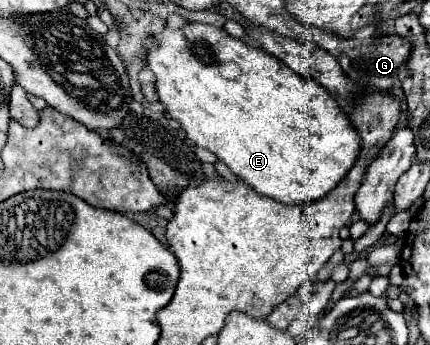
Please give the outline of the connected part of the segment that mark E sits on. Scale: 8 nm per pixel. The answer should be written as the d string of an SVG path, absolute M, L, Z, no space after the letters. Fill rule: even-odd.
M185 23L181 29L173 29L171 25L165 25L163 33L155 35L151 39L151 47L145 53L145 67L149 71L153 71L153 75L155 75L155 91L159 95L159 101L165 105L165 113L169 113L171 119L175 119L177 123L181 123L183 131L187 133L187 139L191 139L197 147L203 147L203 149L209 149L211 153L215 153L217 159L221 159L239 179L243 179L245 183L249 183L251 187L255 187L255 191L261 193L261 195L265 195L265 197L271 197L271 199L281 201L281 203L295 203L295 205L303 205L303 203L311 203L315 199L321 199L323 195L327 195L343 179L343 175L353 167L353 163L357 159L357 153L359 153L359 147L361 147L361 139L355 133L351 121L347 119L343 107L337 103L337 99L327 89L323 89L313 79L307 79L307 77L291 71L285 63L281 63L273 55L265 53L263 49L249 47L241 39L235 39L235 37L227 35L219 27L203 25L203 23ZM225 61L233 61L233 63L237 63L241 67L241 75L237 79L229 81L229 79L221 77L219 65L225 63Z

